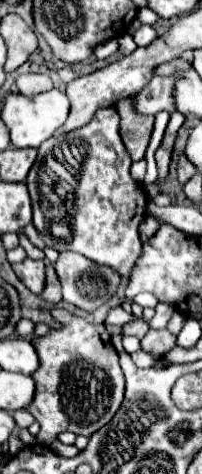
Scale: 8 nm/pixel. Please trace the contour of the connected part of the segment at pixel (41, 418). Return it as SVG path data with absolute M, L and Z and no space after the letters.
M71 313L65 315L67 319L61 331L51 331L45 337L33 339L41 365L33 373L37 391L27 411L41 425L37 441L43 445L51 445L63 431L91 437L97 429L113 419L121 407L125 391L119 357L111 345L105 325L91 325Z

